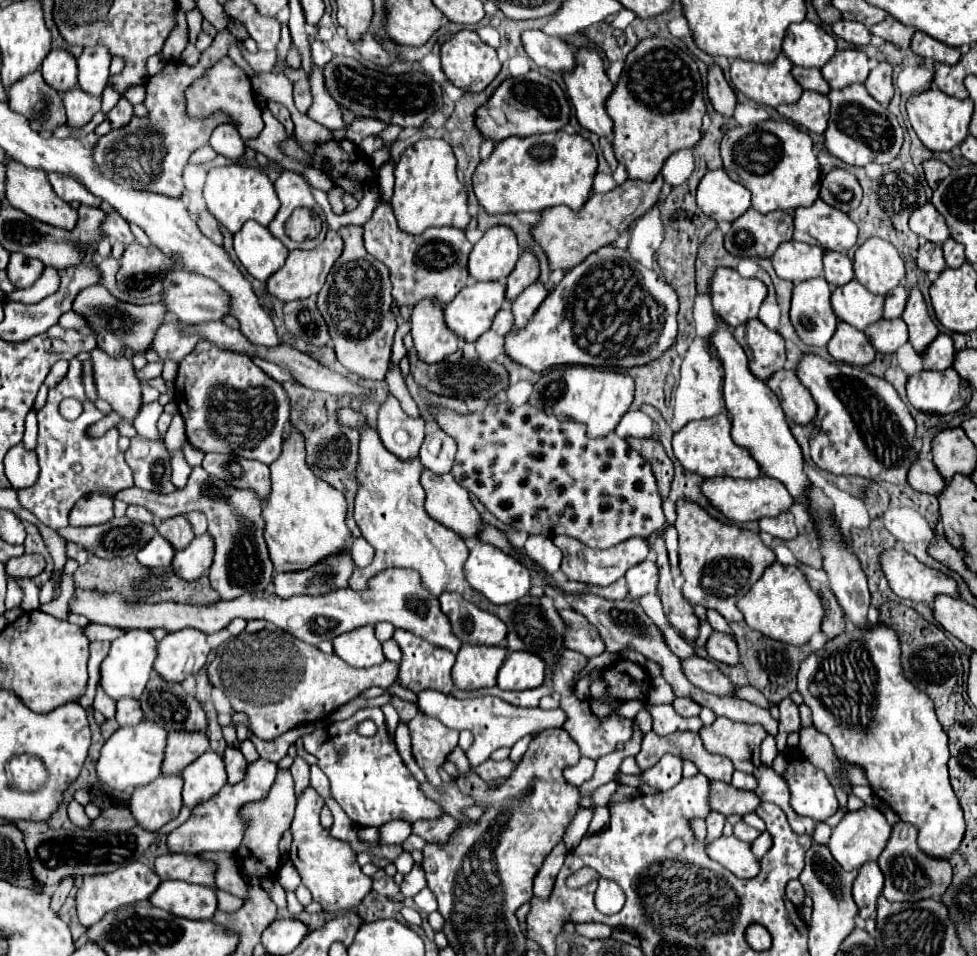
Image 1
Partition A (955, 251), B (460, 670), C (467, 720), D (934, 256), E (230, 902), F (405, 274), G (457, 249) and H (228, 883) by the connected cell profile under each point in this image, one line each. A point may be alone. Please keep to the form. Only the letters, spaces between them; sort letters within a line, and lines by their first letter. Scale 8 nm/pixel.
A
B
C
D
E
F G
H

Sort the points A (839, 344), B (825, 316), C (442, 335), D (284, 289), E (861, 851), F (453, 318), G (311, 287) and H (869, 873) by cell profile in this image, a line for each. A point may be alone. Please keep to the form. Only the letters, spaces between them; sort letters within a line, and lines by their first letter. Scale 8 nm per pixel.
A
B
C
D G
E
F
H

